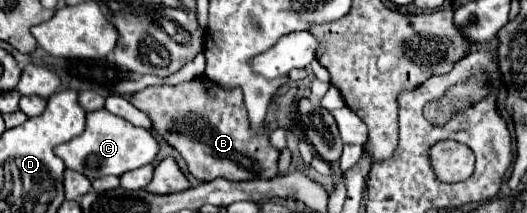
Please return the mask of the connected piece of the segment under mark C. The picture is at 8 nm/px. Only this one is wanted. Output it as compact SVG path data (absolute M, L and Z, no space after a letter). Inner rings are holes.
M106 109L90 111L86 115L86 131L68 143L54 147L54 153L66 163L68 169L86 175L88 179L96 179L102 175L122 175L126 171L148 165L158 155L160 145L148 129L134 127L130 121L124 121Z

